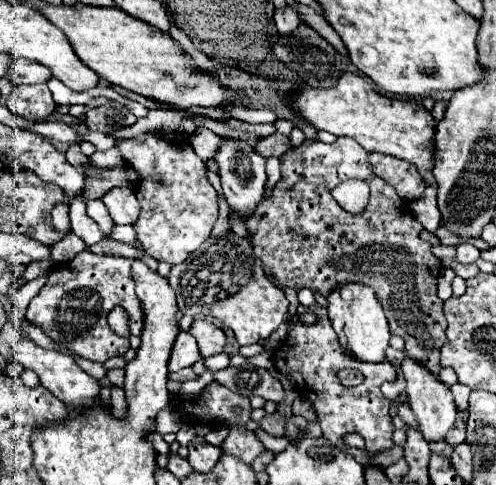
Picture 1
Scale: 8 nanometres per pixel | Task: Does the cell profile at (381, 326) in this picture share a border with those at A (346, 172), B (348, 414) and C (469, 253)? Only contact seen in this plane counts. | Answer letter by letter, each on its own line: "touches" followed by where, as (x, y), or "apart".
A: touches (375, 298)
B: touches (344, 348)
C: apart

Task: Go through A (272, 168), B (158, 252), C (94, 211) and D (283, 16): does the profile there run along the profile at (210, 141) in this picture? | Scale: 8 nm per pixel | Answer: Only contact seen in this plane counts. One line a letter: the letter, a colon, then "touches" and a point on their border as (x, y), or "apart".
A: apart
B: touches (195, 150)
C: apart
D: apart

